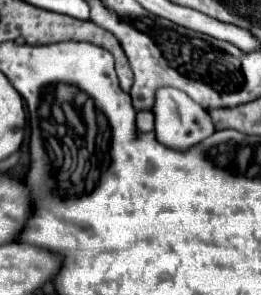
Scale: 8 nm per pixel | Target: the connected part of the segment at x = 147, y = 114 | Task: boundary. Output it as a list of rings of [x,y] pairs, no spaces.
[[[139,111],[137,119],[135,119],[135,125],[137,125],[139,133],[153,131],[153,127],[155,127],[155,115],[153,115],[153,111]]]

